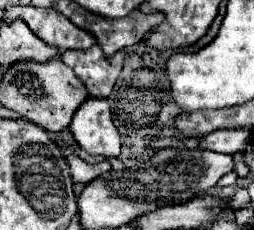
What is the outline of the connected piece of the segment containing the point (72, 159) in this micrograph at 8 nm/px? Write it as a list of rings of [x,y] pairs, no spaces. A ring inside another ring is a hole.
[[[61,140],[59,146],[61,146],[61,150],[63,150],[65,158],[67,158],[67,164],[69,164],[69,168],[71,168],[73,180],[79,182],[79,184],[87,184],[87,182],[91,182],[93,178],[97,178],[97,176],[101,176],[101,174],[105,174],[105,172],[111,170],[111,164],[109,164],[107,160],[97,162],[97,164],[85,162],[83,158],[79,158],[79,156],[73,152],[73,148],[71,148],[65,140]]]

